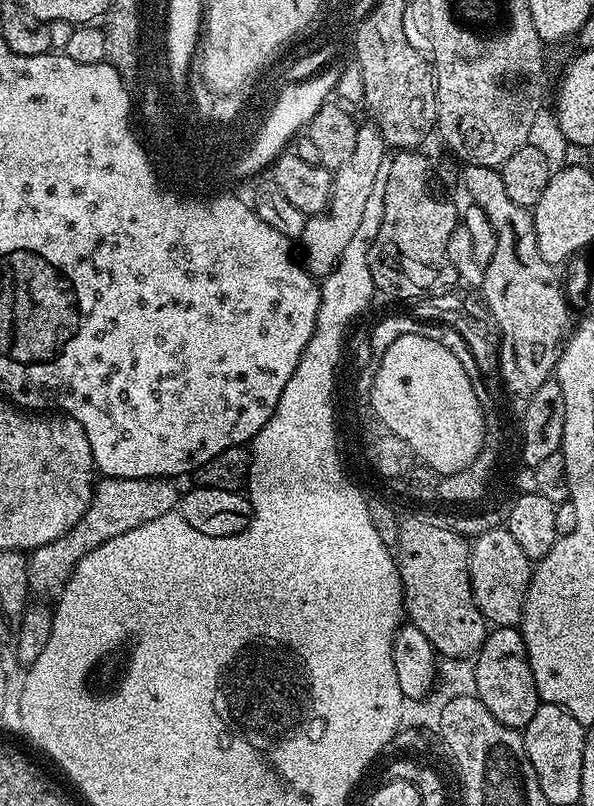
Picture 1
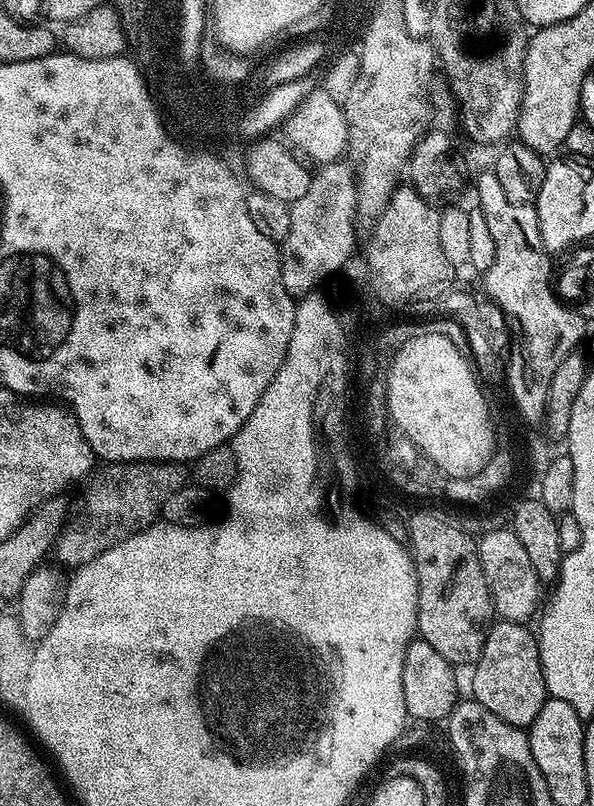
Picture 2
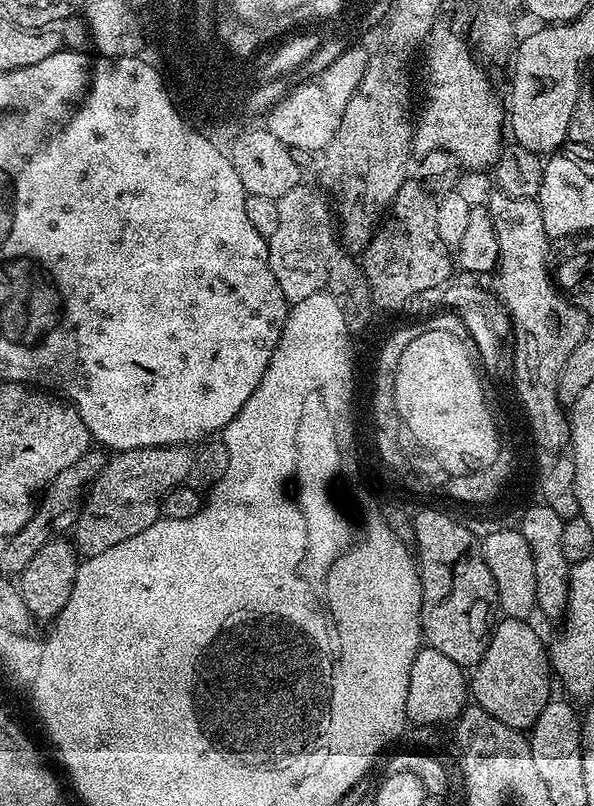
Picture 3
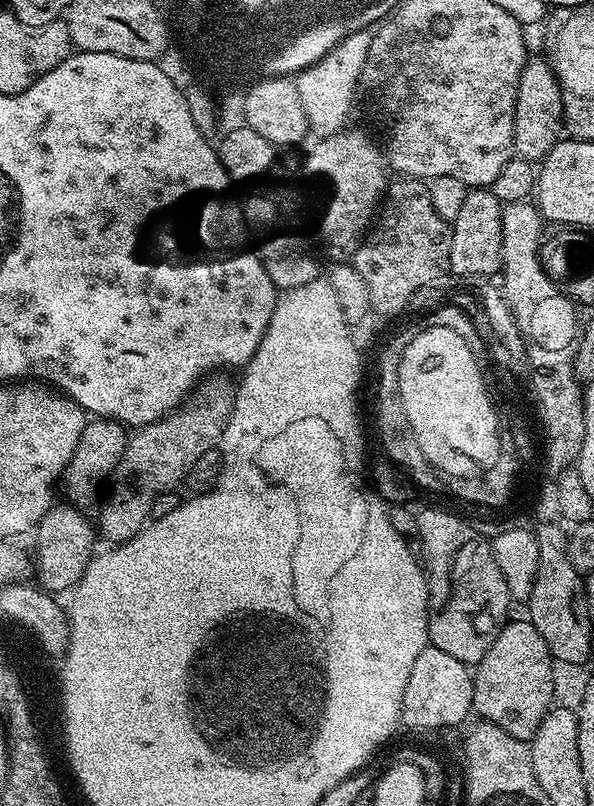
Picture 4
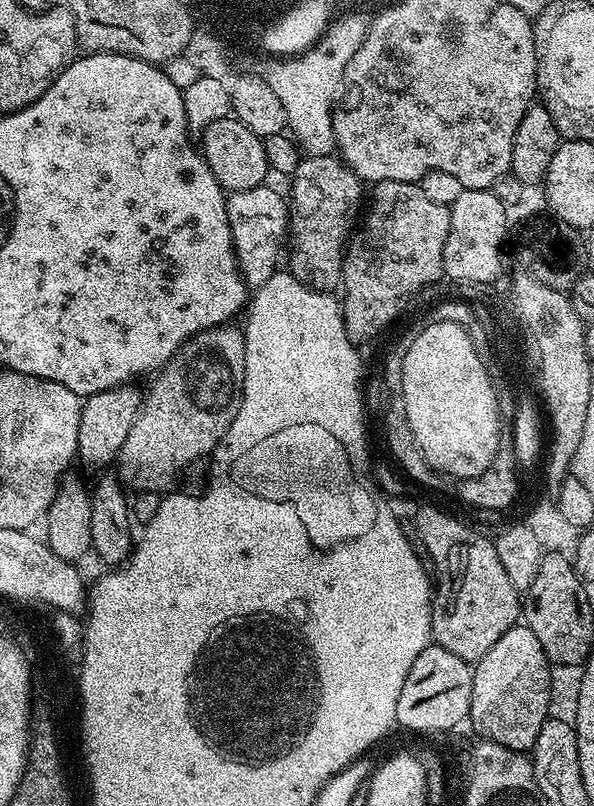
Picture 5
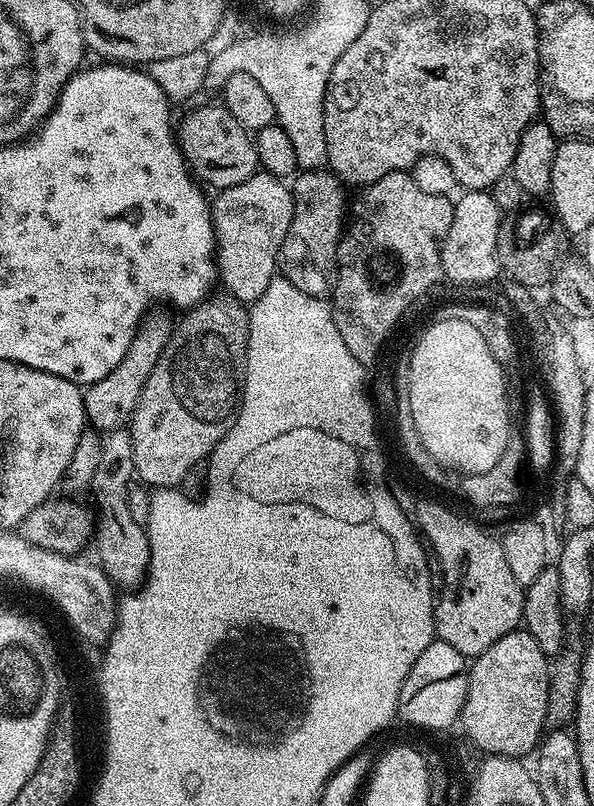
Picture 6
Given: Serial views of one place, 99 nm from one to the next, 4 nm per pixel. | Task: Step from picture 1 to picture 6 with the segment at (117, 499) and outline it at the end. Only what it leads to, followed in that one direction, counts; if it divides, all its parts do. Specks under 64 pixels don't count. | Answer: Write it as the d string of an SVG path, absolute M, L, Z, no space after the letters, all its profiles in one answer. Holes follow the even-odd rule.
M213 294L201 304L187 309L173 327L172 337L162 350L138 406L132 411L130 431L133 444L135 475L152 484L153 489L175 489L183 485L184 476L191 468L207 461L218 442L232 427L242 395L244 362L248 355L248 308L236 297Z

